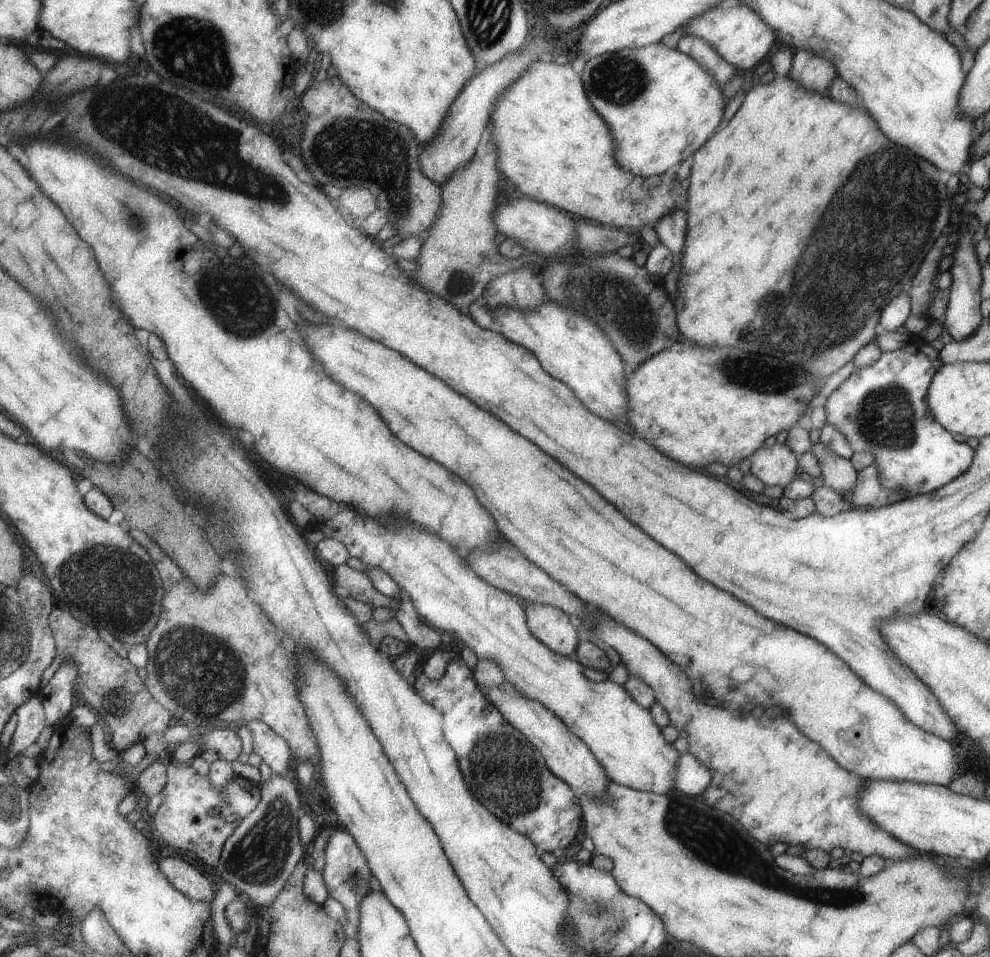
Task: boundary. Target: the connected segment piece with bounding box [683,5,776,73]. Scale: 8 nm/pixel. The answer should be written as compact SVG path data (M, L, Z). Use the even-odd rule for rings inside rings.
M747 5L731 6L728 9L720 9L716 6L703 11L701 15L689 19L685 25L683 36L697 37L704 40L715 49L715 52L734 66L739 73L753 68L769 50L775 41L775 33L766 25L760 16L751 12Z

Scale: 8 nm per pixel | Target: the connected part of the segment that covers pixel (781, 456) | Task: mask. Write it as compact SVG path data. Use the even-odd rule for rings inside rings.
M785 444L761 446L751 455L750 473L764 485L787 486L799 473L796 454Z

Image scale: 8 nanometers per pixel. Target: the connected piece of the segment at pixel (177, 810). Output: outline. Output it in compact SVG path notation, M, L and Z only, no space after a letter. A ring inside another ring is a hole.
M172 762L167 770L168 782L163 788L163 802L153 816L155 832L159 832L161 838L168 844L181 850L181 852L193 852L197 858L212 867L218 867L224 852L227 839L237 830L242 820L251 814L261 802L262 785L248 778L236 776L222 789L217 788L208 775L201 775L190 764ZM217 808L218 815L213 816L211 810Z

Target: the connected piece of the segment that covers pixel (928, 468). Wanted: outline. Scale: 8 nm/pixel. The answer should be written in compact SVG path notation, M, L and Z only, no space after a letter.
M914 338L902 349L883 351L870 365L855 367L851 374L827 395L824 402L826 423L834 426L845 437L852 452L871 452L880 483L886 489L906 493L907 497L941 488L964 473L974 457L974 449L966 443L953 440L951 433L935 420L927 406L927 387L941 365L938 351L929 343Z

